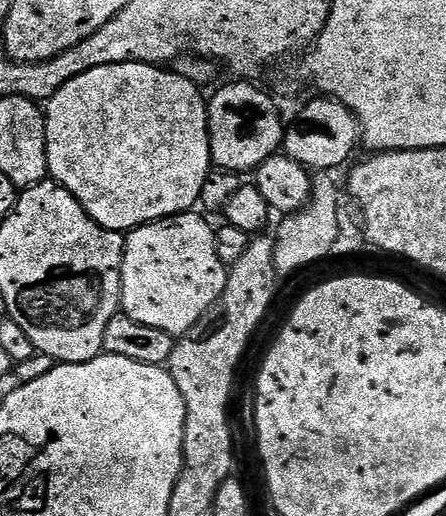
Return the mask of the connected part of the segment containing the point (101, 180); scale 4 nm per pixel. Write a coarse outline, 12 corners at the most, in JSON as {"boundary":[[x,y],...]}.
{"boundary":[[100,65],[45,104],[49,178],[104,229],[189,211],[207,96]]}

